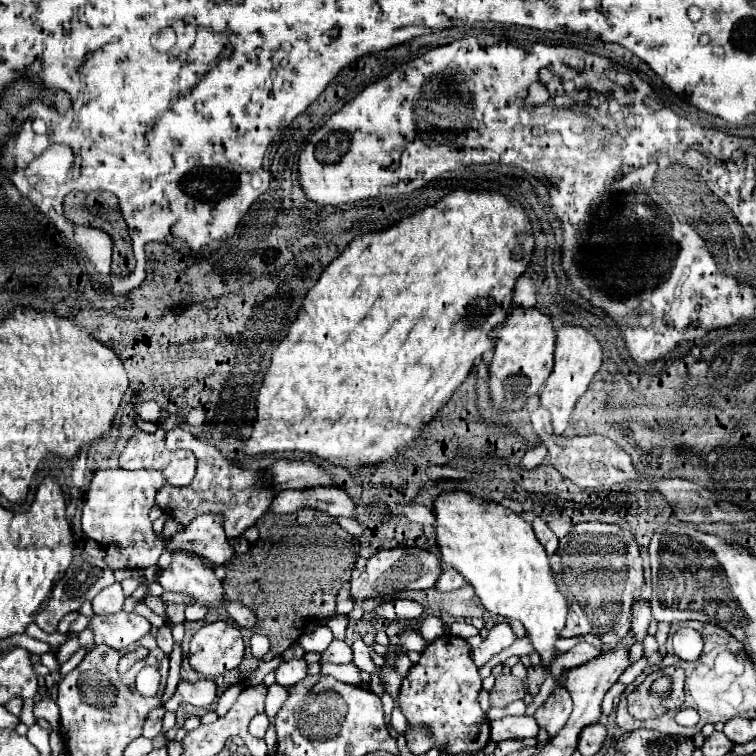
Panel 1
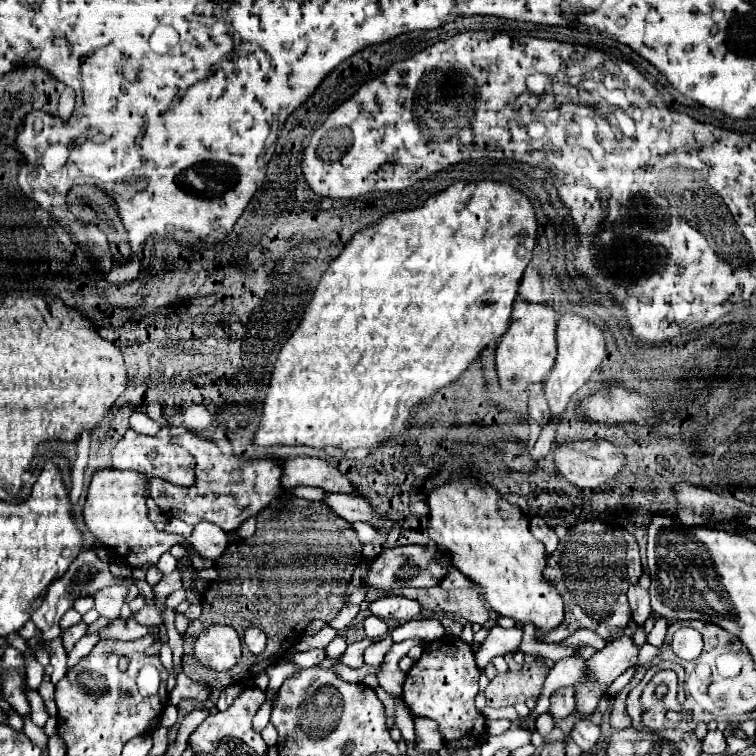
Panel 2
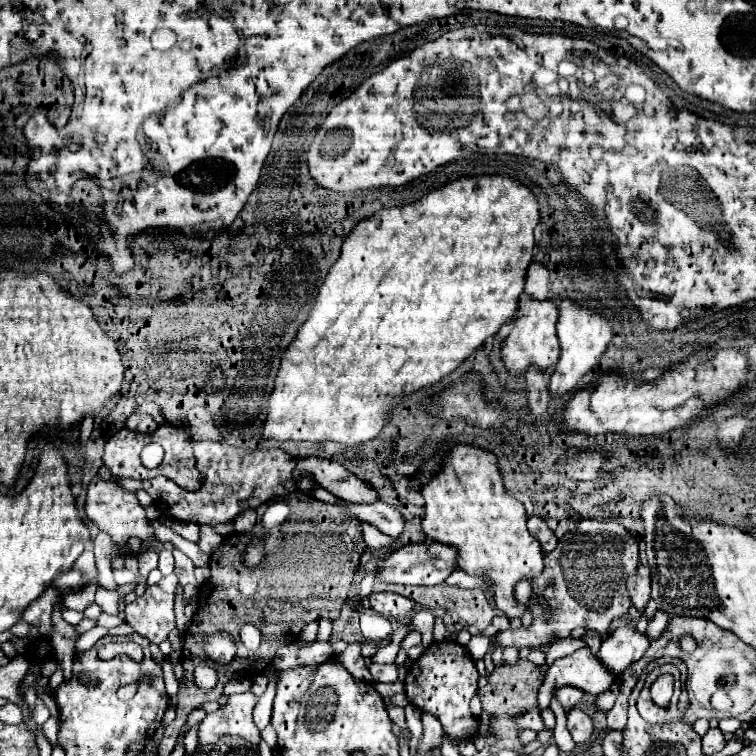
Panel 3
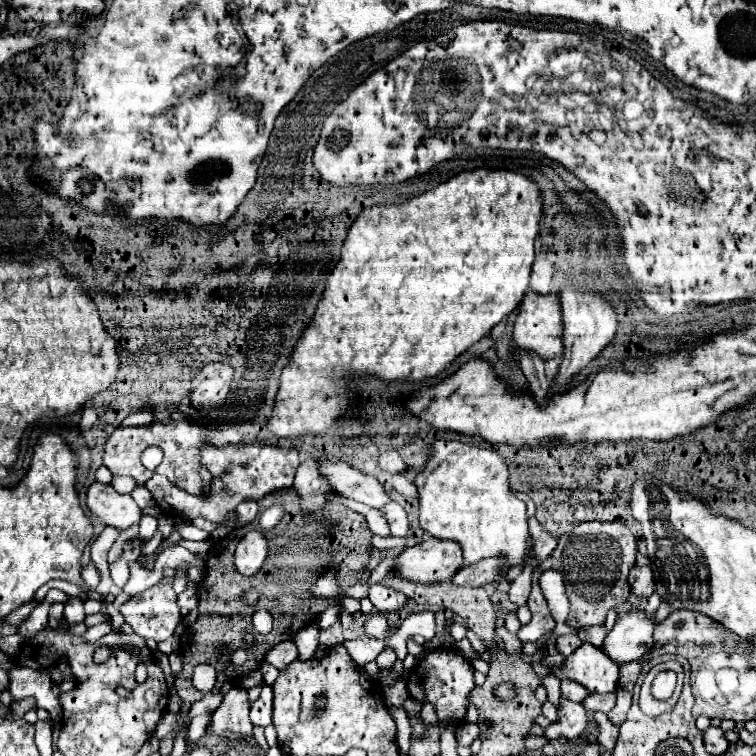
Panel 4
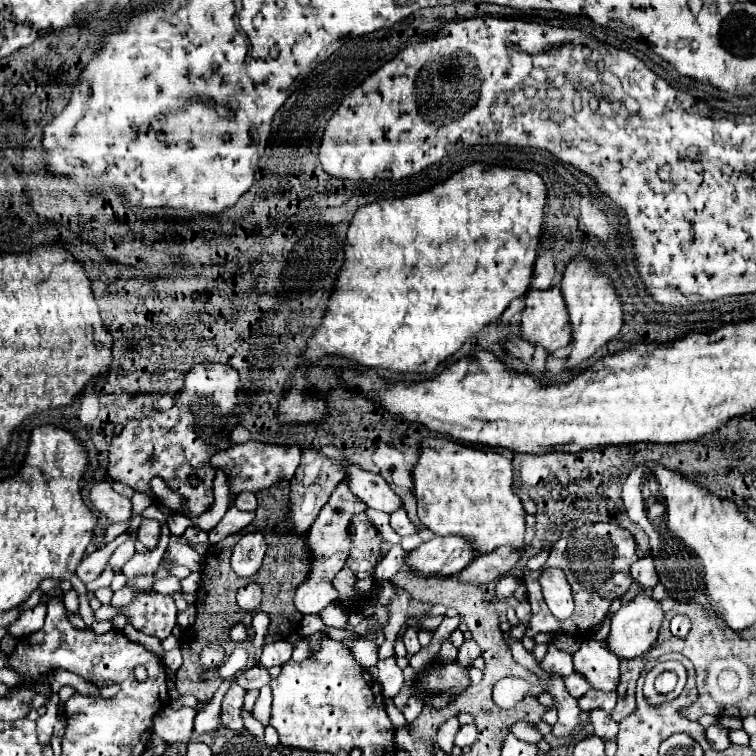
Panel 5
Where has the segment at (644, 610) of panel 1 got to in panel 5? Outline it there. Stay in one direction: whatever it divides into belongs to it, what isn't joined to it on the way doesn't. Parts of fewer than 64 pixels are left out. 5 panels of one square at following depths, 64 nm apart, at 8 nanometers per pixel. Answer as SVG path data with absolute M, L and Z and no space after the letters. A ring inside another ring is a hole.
M644 556L640 558L634 566L632 566L632 576L638 584L646 586L646 588L654 588L658 584L658 572L654 568L654 558L652 556Z

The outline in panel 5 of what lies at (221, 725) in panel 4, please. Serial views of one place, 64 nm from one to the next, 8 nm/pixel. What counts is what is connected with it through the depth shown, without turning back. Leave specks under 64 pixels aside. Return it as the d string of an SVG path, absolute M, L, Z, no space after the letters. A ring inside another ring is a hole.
M232 684L224 696L224 702L222 702L222 724L226 728L232 728L232 730L240 730L242 728L242 718L240 718L240 708L242 708L242 702L244 702L244 694L246 690L240 688L238 684Z

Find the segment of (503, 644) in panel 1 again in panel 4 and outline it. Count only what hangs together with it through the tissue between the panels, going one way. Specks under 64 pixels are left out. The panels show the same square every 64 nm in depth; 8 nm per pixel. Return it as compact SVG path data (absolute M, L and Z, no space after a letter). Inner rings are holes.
M584 522L558 538L556 550L542 564L542 570L554 568L564 574L570 598L566 624L574 630L604 624L606 612L622 604L630 594L628 572L636 564L636 536L620 522ZM540 572L532 574L532 592L528 598L528 608L532 612L532 620L518 630L518 636L522 642L536 642L546 632L554 630L554 626L556 626L556 622L548 610L548 604L542 596L542 590L538 586L538 576L540 576Z

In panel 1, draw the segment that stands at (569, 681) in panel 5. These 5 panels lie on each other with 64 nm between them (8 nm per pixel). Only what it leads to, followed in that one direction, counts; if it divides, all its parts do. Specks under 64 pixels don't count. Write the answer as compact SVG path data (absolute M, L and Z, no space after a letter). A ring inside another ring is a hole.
M556 688L548 700L544 702L544 706L540 706L536 710L536 722L538 726L542 726L548 736L556 736L556 732L560 732L564 728L564 724L568 722L568 716L572 712L572 696L566 688Z

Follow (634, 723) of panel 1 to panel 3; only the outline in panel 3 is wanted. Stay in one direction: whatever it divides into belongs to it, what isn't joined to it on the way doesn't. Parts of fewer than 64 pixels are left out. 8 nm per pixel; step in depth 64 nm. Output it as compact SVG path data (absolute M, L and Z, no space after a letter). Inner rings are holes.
M620 682L620 694L616 698L614 708L608 712L608 728L622 730L626 724L626 714L628 714L628 696L632 690L624 690L624 682Z

